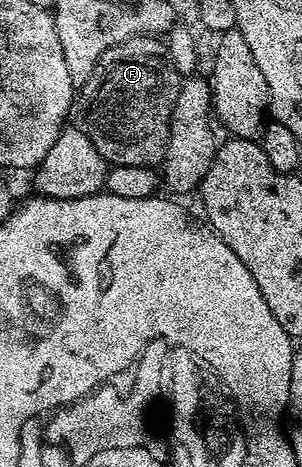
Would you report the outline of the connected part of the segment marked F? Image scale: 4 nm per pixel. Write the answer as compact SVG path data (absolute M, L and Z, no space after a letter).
M134 35L129 41L121 41L121 45L110 47L97 61L93 73L89 73L87 80L78 88L73 104L74 126L85 133L93 145L97 145L97 153L101 153L111 167L141 165L158 168L171 139L173 105L177 101L180 82L179 70L169 57L166 42L154 35Z

